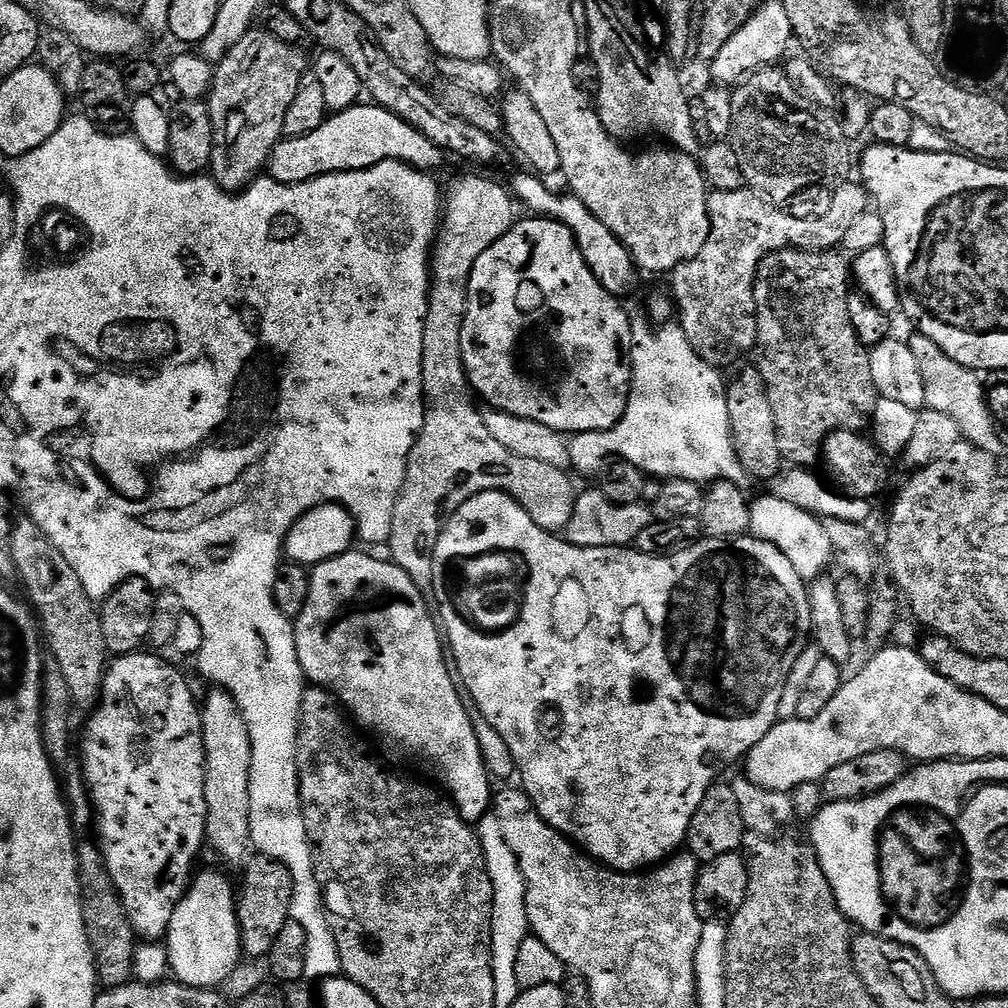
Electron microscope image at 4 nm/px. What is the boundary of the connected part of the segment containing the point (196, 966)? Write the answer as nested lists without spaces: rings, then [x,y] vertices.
[[[220,872],[195,873],[187,892],[170,918],[166,933],[168,966],[171,975],[186,986],[219,989],[242,961],[240,923],[236,917],[238,903],[234,884]]]

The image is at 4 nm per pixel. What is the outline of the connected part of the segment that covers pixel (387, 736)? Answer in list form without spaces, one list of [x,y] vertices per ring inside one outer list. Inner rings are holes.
[[[349,550],[343,552],[340,556],[323,560],[322,563],[315,565],[311,569],[310,594],[306,598],[306,606],[302,610],[302,614],[295,617],[294,620],[298,662],[302,666],[305,677],[313,685],[325,688],[327,692],[332,693],[337,701],[347,709],[351,719],[361,729],[364,727],[366,731],[373,732],[378,739],[385,740],[392,747],[392,752],[398,759],[405,760],[408,764],[420,764],[421,770],[429,772],[433,776],[431,779],[447,793],[464,820],[479,822],[489,815],[490,809],[493,807],[494,788],[491,788],[493,785],[490,783],[488,770],[484,767],[482,750],[478,746],[478,734],[474,734],[474,726],[470,726],[470,718],[468,717],[469,705],[466,703],[465,697],[462,695],[461,689],[454,679],[454,672],[450,667],[449,657],[446,655],[446,644],[442,639],[442,632],[438,627],[437,617],[434,615],[430,605],[424,601],[424,593],[418,590],[418,586],[414,586],[410,574],[406,574],[406,570],[402,570],[398,565],[393,564],[391,559],[384,558],[384,560],[379,560],[376,556],[367,556],[364,552],[356,551]]]

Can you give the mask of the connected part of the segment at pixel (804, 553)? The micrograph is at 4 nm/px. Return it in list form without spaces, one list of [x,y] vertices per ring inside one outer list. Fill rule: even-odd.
[[[771,494],[760,496],[757,500],[755,497],[755,499],[751,501],[751,506],[751,535],[755,536],[757,540],[765,540],[774,546],[778,546],[778,550],[782,550],[782,554],[786,554],[786,558],[790,558],[790,563],[794,565],[794,570],[798,570],[798,574],[805,582],[816,580],[829,571],[828,563],[830,565],[833,563],[833,552],[831,542],[820,525],[821,517],[812,516],[806,510],[798,510],[798,506],[794,506],[790,502],[782,502],[782,498]]]

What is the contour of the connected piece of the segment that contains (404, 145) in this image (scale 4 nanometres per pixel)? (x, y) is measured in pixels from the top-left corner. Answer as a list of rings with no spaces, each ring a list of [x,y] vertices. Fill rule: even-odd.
[[[357,102],[351,108],[329,115],[322,126],[310,134],[281,139],[274,146],[272,157],[268,159],[266,172],[279,184],[301,184],[335,172],[366,170],[384,160],[400,160],[421,172],[432,174],[435,168],[443,166],[446,153],[434,146],[426,134],[402,122],[398,114],[390,114],[390,110],[378,104]]]

